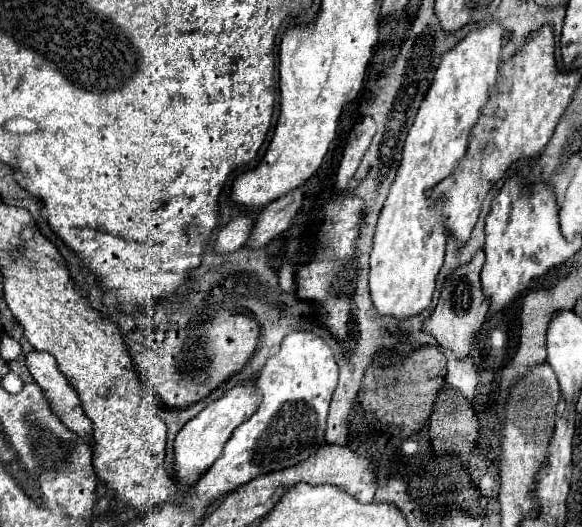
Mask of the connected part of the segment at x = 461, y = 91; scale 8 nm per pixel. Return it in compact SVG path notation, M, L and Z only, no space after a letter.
M499 22L469 32L455 48L447 50L435 72L433 84L419 106L417 118L407 134L403 158L397 176L381 210L371 250L371 302L383 316L407 320L429 308L439 268L443 266L447 236L439 234L441 206L437 198L427 198L425 190L445 180L461 162L467 148L467 136L479 120L489 90L497 80L497 64L501 56L503 28Z

